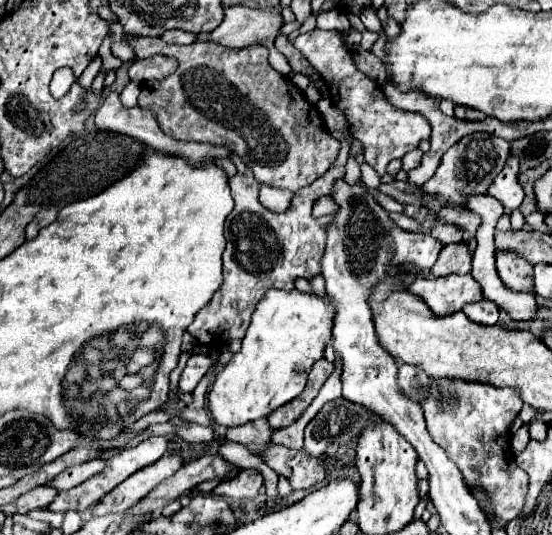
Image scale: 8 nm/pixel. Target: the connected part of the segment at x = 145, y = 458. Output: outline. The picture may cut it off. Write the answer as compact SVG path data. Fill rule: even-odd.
M148 437L148 439L144 439L142 443L138 443L136 447L130 447L130 449L122 449L122 451L112 453L112 455L106 459L106 467L104 467L100 473L92 475L90 479L86 479L82 485L74 487L74 489L60 491L60 493L54 497L54 501L50 503L48 511L60 511L60 513L64 513L64 511L84 511L84 509L96 505L108 491L112 491L114 487L118 487L124 479L128 479L128 477L134 475L136 471L140 471L140 469L156 463L156 461L166 453L166 447L168 447L166 437Z

